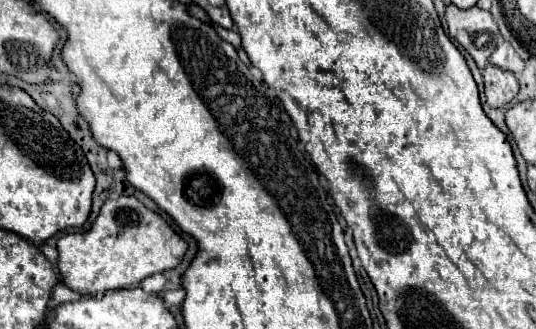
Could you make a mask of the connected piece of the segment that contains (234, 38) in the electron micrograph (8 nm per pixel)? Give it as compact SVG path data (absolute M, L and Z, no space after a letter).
M214 22L211 25L222 40L232 44L236 49L241 47L241 37L235 29L227 30Z

